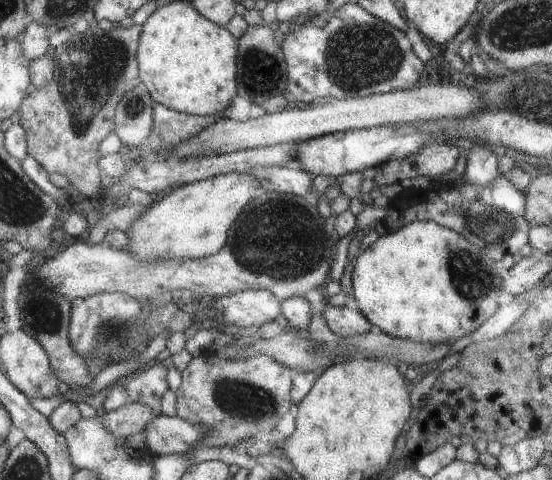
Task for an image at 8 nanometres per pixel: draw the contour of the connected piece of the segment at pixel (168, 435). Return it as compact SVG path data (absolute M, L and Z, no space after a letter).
M162 412L151 419L142 432L145 435L144 452L170 455L187 453L207 430L202 425L192 425L179 416L172 417Z

